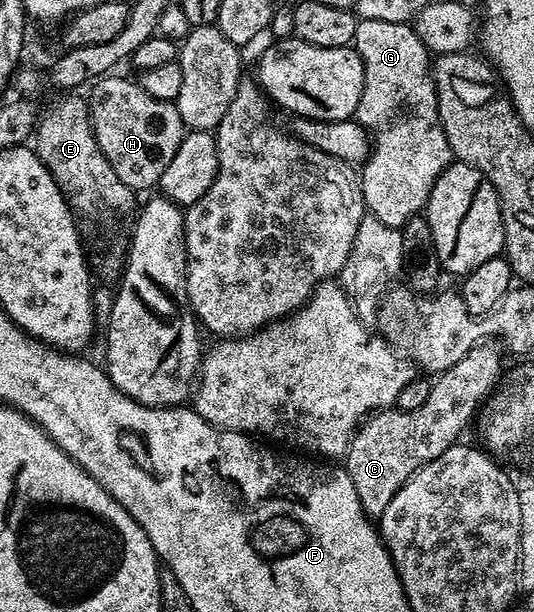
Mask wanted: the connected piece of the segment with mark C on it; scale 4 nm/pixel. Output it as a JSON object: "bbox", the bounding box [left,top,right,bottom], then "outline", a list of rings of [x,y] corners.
{"bbox":[344,341,503,519],"outline":[[[493,341],[479,342],[478,345],[471,348],[468,356],[464,356],[464,360],[452,364],[452,368],[441,371],[433,379],[428,400],[424,400],[424,405],[420,408],[412,408],[412,412],[404,412],[397,408],[383,408],[369,415],[359,425],[357,432],[354,433],[354,439],[350,442],[350,447],[346,449],[344,469],[348,472],[348,476],[352,476],[352,485],[356,488],[356,496],[360,496],[360,504],[364,508],[367,518],[381,519],[384,508],[388,508],[388,504],[392,504],[392,496],[396,496],[402,486],[422,466],[451,450],[457,443],[454,441],[465,432],[470,417],[474,413],[477,415],[483,403],[491,397],[503,374],[502,358],[498,355],[497,348],[490,342]]]}

